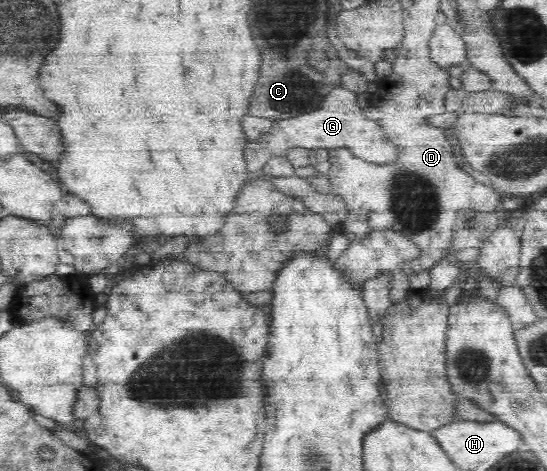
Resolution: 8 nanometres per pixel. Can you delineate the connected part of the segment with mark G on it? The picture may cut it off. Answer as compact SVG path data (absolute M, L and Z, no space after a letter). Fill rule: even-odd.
M342 84L326 94L324 100L321 100L320 108L294 118L274 120L266 134L252 141L248 140L243 151L245 171L251 176L261 175L270 158L284 156L284 152L294 146L306 150L345 147L365 164L385 164L397 156L396 148L393 148L392 143L385 138L382 127L362 114L362 109L358 105L358 93L352 92Z

